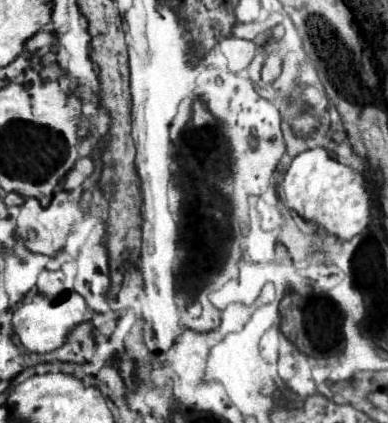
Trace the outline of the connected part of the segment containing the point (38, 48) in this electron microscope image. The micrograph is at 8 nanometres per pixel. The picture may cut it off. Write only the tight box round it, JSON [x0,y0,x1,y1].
[26,30,56,54]

